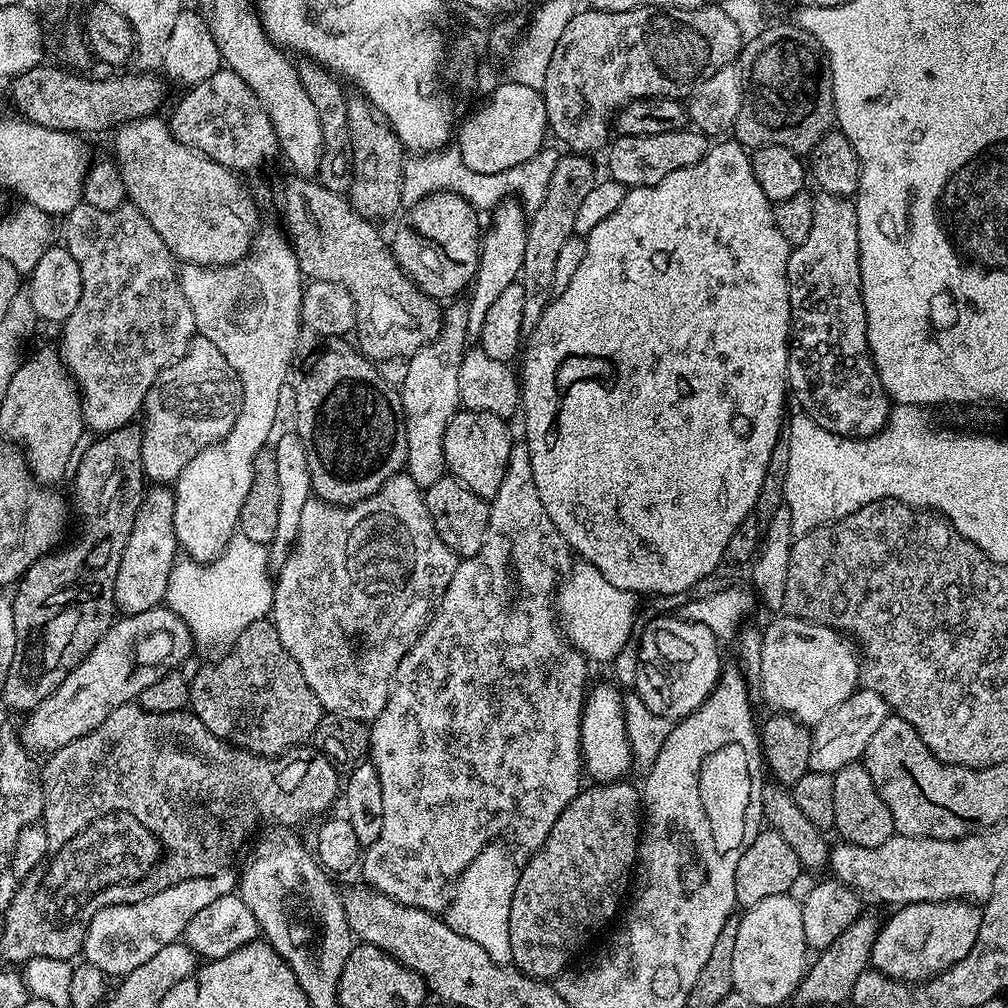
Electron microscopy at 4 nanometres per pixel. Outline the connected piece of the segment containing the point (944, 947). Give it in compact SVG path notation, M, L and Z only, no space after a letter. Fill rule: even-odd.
M967 900L905 904L893 912L876 936L871 967L895 980L923 982L942 974L954 962L962 962L978 938L981 909Z

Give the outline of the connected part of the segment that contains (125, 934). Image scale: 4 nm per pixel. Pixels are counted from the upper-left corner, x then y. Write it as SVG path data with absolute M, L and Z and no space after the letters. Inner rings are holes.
M226 867L218 874L210 874L202 878L186 878L186 882L166 886L166 890L158 890L158 894L144 898L142 902L115 904L98 910L98 914L94 914L94 918L90 918L88 923L82 953L83 959L87 963L98 966L98 970L102 970L109 978L122 978L126 974L130 974L130 970L138 970L138 966L142 966L142 962L154 958L154 954L158 954L158 950L162 950L162 946L177 943L183 937L186 926L190 926L190 918L194 918L194 914L200 913L205 906L211 906L218 898L231 896L237 891L238 876L236 872L232 873L232 871L231 867Z

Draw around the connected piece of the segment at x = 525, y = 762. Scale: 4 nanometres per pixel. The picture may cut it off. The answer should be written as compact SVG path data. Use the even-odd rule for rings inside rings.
M523 442L513 443L510 450L510 458L506 466L506 474L502 478L502 486L498 486L498 494L491 497L490 507L488 510L488 529L486 530L486 538L482 542L482 550L478 550L478 554L461 559L457 563L454 570L454 578L450 578L450 586L446 586L446 590L440 599L436 601L434 611L429 615L428 623L420 629L420 637L418 637L412 645L416 648L416 730L412 730L412 742L406 744L406 748L394 748L390 750L390 754L382 754L382 758L370 758L374 770L377 771L378 780L381 782L382 788L382 830L374 844L365 847L362 852L362 869L364 868L363 883L367 887L373 888L374 891L380 892L383 896L388 896L392 900L397 900L403 904L409 904L415 908L421 908L426 912L433 914L439 913L441 909L447 905L450 899L450 889L455 885L456 880L466 870L466 866L470 866L470 862L474 862L474 858L478 858L478 854L488 844L499 841L500 836L504 836L508 831L512 831L516 835L516 840L522 847L527 850L535 850L544 845L546 838L550 834L550 830L554 826L554 822L558 822L558 818L562 814L562 810L566 810L566 806L570 806L570 802L582 790L580 784L580 772L582 776L582 753L580 751L580 716L584 713L584 702L586 699L586 687L584 683L588 680L589 661L584 659L582 653L576 651L575 648L569 646L559 627L556 619L556 610L554 607L554 597L556 589L561 580L567 576L574 563L574 553L568 547L566 538L562 538L562 534L558 534L558 526L554 526L554 522L550 522L550 514L546 514L546 506L542 506L542 498L538 498L538 486L534 486L534 466L530 466L530 450L528 445Z

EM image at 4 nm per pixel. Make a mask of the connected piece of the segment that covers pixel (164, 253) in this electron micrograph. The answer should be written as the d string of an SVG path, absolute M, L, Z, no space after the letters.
M81 202L63 217L62 244L78 262L78 268L82 274L82 298L78 298L78 306L74 306L74 314L70 314L70 318L63 321L64 337L61 338L60 344L58 343L58 351L63 356L64 365L71 372L72 379L76 381L76 387L80 389L80 407L84 410L85 425L91 431L93 428L96 434L113 432L116 428L123 428L125 424L133 423L141 415L146 394L159 380L162 370L166 370L188 353L188 348L197 335L194 310L190 310L190 302L186 302L186 294L182 292L178 264L171 250L166 246L166 242L162 242L162 238L158 238L158 232L154 230L154 226L150 226L150 222L146 222L144 215L132 207L131 203L124 203L118 210L94 210L94 206Z

